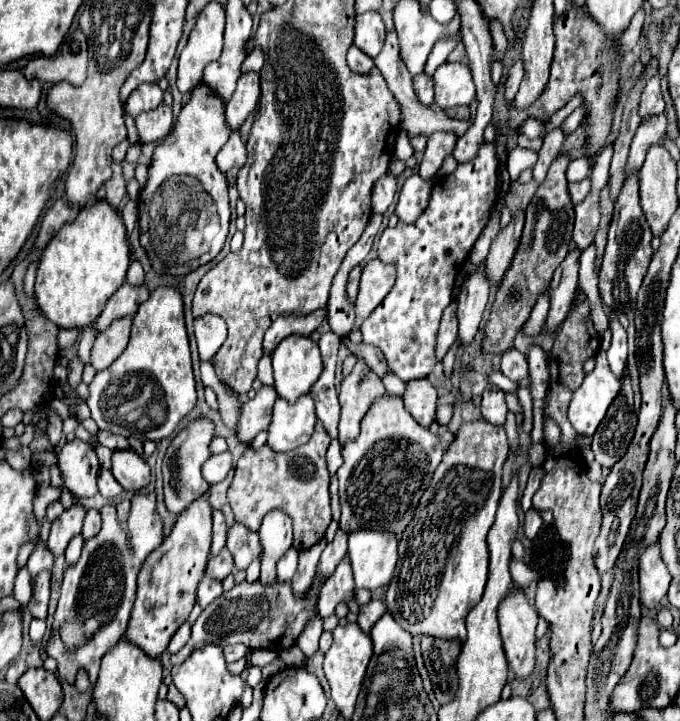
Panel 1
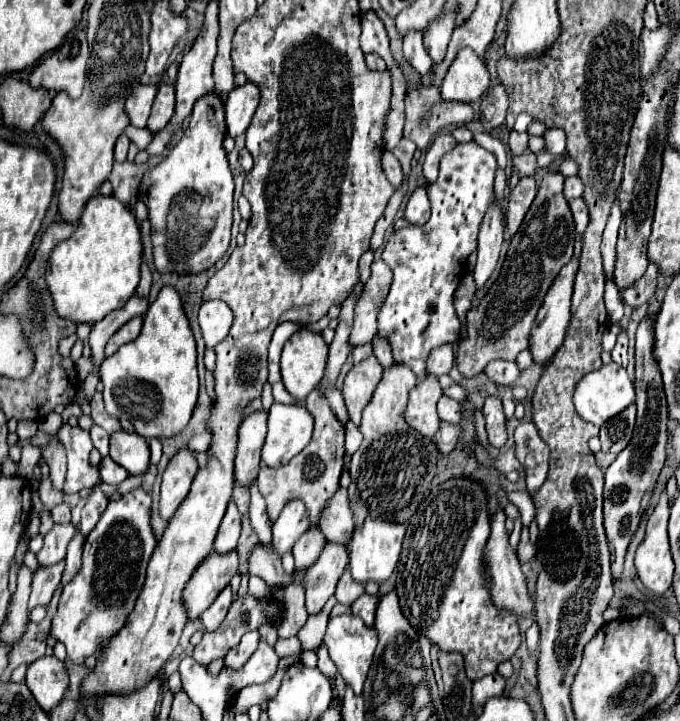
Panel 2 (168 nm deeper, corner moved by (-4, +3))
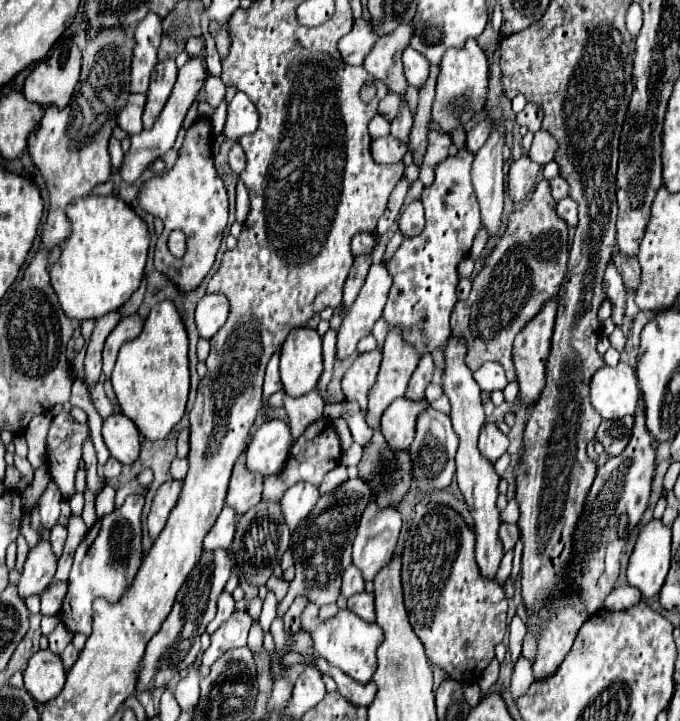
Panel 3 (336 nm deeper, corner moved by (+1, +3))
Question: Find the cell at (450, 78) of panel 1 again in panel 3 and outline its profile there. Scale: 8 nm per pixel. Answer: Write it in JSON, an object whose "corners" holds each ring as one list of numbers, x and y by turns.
{"corners":[[476,39,466,41,462,49,448,49,440,61,440,75,436,85,436,99,432,105,432,119,450,133,458,125,464,125,472,113,480,113,486,105,488,91,488,59,478,47]]}

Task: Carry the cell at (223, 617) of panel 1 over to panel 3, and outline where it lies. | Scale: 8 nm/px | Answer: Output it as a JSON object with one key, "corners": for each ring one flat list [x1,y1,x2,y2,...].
{"corners":[[234,611,230,619,216,633,210,635,210,647,202,655,202,665,210,667,228,649,244,647,250,627,252,627,252,617,246,611]]}

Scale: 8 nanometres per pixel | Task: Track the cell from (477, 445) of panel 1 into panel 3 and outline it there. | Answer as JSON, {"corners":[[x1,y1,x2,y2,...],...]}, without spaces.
{"corners":[[438,503,416,505,416,513,402,551,402,589,410,625,422,641,426,657,456,681,478,683,484,669,494,659,494,647,502,643,506,635,508,603,504,599,502,587,496,585,496,581,486,581,478,573,478,565,474,561,474,531,464,523,456,509]]}

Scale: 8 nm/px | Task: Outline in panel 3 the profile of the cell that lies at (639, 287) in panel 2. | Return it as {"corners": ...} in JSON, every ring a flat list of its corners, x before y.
{"corners":[[616,253,616,267,618,267,618,273,622,275,624,279,624,285,628,291,636,291,642,283,640,279,640,265,638,265,638,259,634,257,626,257,622,253]]}

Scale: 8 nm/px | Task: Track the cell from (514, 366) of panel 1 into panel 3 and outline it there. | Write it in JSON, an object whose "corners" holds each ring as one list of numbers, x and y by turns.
{"corners":[[492,361,486,363,486,365,482,365,482,367,474,373,474,379,476,379,476,383,480,385,480,389,486,391,486,393,492,393,492,391,496,391,496,389,504,389,506,383,508,383,502,365,492,363]]}

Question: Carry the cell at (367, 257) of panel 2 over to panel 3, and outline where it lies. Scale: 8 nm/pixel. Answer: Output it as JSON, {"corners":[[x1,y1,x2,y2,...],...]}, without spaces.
{"corners":[[358,233,352,239,352,253,354,253,354,257,370,255,372,251,374,251,374,237,372,237,372,233]]}

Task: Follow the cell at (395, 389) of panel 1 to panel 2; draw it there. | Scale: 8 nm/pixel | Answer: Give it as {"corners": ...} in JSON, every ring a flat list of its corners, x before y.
{"corners":[[375,335,373,337,373,353,379,359,379,363,387,369,393,365,393,355,391,355,391,345,385,341,385,337]]}

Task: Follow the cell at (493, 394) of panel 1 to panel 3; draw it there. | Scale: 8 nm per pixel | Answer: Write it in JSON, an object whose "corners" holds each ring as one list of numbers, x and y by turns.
{"corners":[[484,423,482,433,480,433,480,451,486,459,490,459,492,463,502,457,508,449,508,437,498,429,496,423]]}

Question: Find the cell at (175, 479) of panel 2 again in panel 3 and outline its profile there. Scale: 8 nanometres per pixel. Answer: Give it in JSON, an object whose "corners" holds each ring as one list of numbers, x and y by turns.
{"corners":[[172,479,172,481,162,483,158,487,158,491,154,495,154,501,152,501,152,509,148,513,148,531,150,531,152,539,156,539,160,535,160,531,164,529,166,519,168,519,172,507,176,505,176,501,178,501,180,489,182,489,180,479]]}

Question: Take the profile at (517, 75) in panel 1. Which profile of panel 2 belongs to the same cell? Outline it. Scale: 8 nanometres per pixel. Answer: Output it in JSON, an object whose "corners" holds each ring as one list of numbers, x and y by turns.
{"corners":[[501,85,493,87,489,91,489,95,483,97,481,101,481,115,483,115,483,129,487,133,491,133,493,129,497,129,499,125,505,123,505,113,507,113,507,107,509,107,509,97,505,93,505,89]]}

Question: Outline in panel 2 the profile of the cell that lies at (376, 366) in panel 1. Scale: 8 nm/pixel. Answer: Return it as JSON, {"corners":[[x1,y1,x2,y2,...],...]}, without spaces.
{"corners":[[347,297,341,305,341,315,339,315,339,325,335,329,335,339,333,343,329,345,329,359,327,359,327,369,325,369,325,375,319,383,321,389,325,387,333,387,337,377,339,377,339,371,351,351,351,345,349,345,349,333,351,333,351,327,353,327,353,307,357,303,357,297]]}

